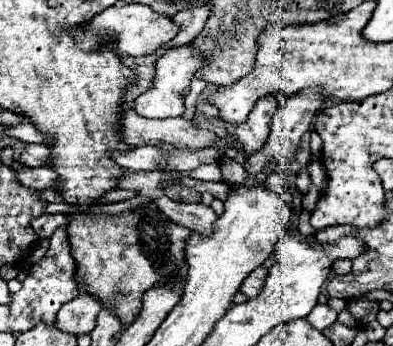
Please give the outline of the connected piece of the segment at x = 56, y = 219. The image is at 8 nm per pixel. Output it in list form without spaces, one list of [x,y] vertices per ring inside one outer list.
[[[42,214],[30,222],[30,226],[36,230],[40,238],[50,238],[58,226],[68,224],[66,214]]]

